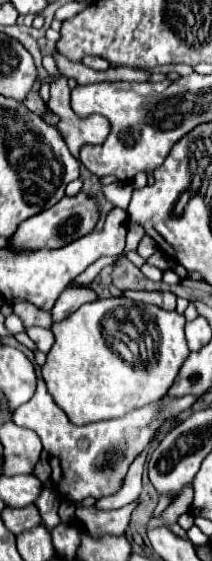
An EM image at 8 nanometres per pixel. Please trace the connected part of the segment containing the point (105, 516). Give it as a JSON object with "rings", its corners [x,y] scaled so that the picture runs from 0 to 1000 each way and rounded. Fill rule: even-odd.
{"rings":[[[627,893],[618,900],[590,900],[571,907],[542,911],[458,911],[439,907],[363,907],[354,918],[373,925],[392,925],[410,950],[439,961],[495,957],[495,954],[533,954],[533,957],[571,957],[580,947],[608,936],[608,922],[618,922],[618,907],[646,900],[646,893]]]}

